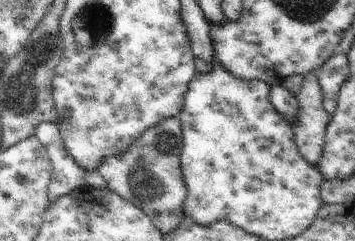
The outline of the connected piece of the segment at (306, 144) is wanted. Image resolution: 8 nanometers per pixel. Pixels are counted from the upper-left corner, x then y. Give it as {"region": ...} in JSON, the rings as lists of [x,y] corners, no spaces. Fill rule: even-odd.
{"region":[[[314,72],[304,74],[301,89],[294,94],[298,101],[296,120],[292,123],[296,144],[303,159],[316,165],[325,145],[326,127],[331,114],[323,107],[322,89]]]}

